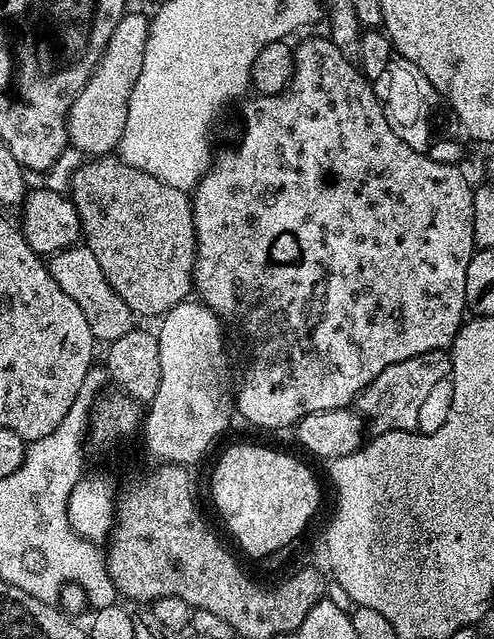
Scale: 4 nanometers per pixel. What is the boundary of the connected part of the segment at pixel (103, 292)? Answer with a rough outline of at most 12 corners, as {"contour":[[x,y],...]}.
{"contour":[[93,251],[50,254],[57,287],[81,307],[96,342],[136,324]]}

